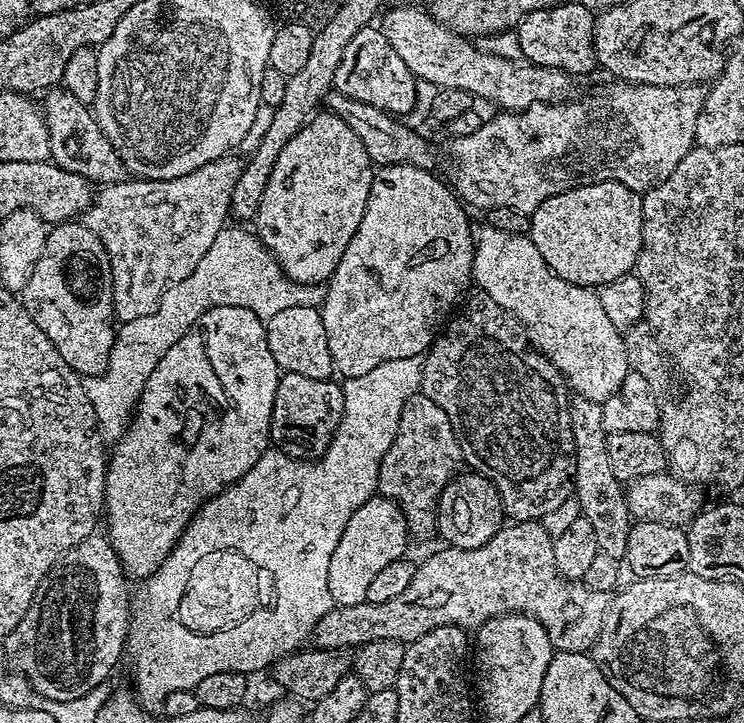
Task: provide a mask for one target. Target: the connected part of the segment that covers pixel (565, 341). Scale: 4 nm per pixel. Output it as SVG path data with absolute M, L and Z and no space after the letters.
M491 226L477 227L474 232L474 247L472 250L472 279L475 287L483 295L494 298L494 302L498 302L498 306L502 306L507 312L512 313L526 329L526 335L536 351L542 353L545 358L552 363L557 370L564 375L564 379L571 391L578 396L585 396L591 400L605 401L611 398L613 394L622 386L622 382L626 378L626 374L630 371L628 366L628 351L624 345L625 333L621 329L614 326L614 322L610 322L610 318L606 315L606 310L602 310L602 302L600 301L599 291L584 288L580 284L571 284L566 282L566 278L562 278L558 274L554 274L554 270L550 270L550 266L542 258L542 254L538 254L538 246L534 246L531 235L525 234L515 236L506 230L498 230Z

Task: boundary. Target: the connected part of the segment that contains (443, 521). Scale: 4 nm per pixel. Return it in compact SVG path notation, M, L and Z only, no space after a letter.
M464 470L453 476L442 490L440 500L436 504L434 528L435 531L440 531L445 545L454 548L477 548L490 542L490 538L494 538L494 534L500 532L505 520L504 507L495 486L485 476Z

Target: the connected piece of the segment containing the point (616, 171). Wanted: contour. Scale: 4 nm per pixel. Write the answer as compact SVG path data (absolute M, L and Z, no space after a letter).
M625 82L610 83L612 84L604 84L601 88L596 88L593 92L578 97L577 100L568 98L563 102L541 102L519 110L497 111L495 113L497 116L493 120L491 118L485 119L484 125L478 130L474 130L474 134L455 137L451 141L452 145L448 148L448 156L452 159L452 180L450 179L450 184L456 195L460 197L465 205L473 206L472 204L477 204L481 210L509 208L510 210L531 214L538 210L538 206L542 206L542 202L546 202L546 198L550 198L554 194L562 194L566 190L577 188L583 184L613 180L630 190L643 194L656 184L661 184L666 178L670 178L670 174L674 172L674 166L678 166L678 162L682 162L682 158L686 158L686 154L691 152L696 144L698 114L702 114L702 106L706 95L705 89L700 84L680 85L671 88L670 86Z

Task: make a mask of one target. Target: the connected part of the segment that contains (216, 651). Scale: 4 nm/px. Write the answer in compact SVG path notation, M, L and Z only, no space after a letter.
M418 358L392 359L376 366L367 374L347 377L341 388L343 390L343 414L342 422L330 442L330 446L321 454L318 460L295 460L285 452L269 450L238 478L226 490L218 493L213 500L206 501L192 521L186 526L186 530L180 535L180 540L172 548L172 553L160 563L160 569L153 576L143 581L144 589L140 592L140 601L135 601L134 615L130 620L130 631L126 641L127 651L132 652L132 664L136 667L136 688L134 692L145 705L159 705L167 696L178 690L194 690L202 678L209 674L226 674L227 672L243 672L253 674L271 669L277 660L289 655L301 647L303 640L311 637L314 626L334 606L330 598L330 554L334 554L334 546L338 546L338 538L342 538L342 530L346 530L346 522L350 522L350 514L362 506L371 496L377 495L380 487L380 467L382 458L386 458L386 450L394 442L398 434L398 426L401 422L402 406L419 391L421 382L421 370L423 365Z

